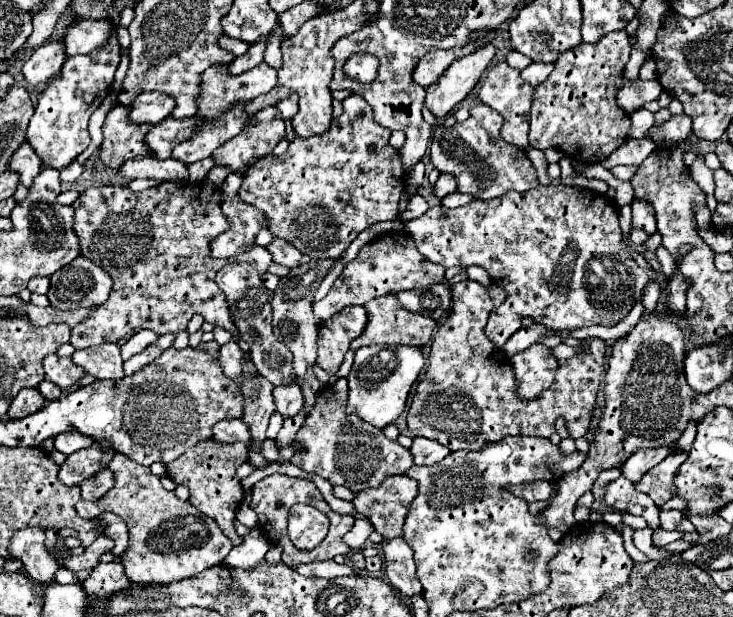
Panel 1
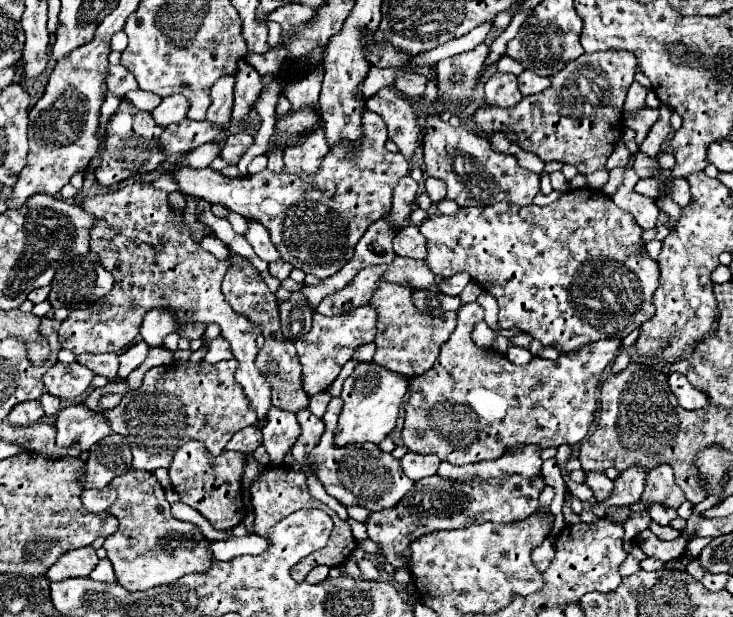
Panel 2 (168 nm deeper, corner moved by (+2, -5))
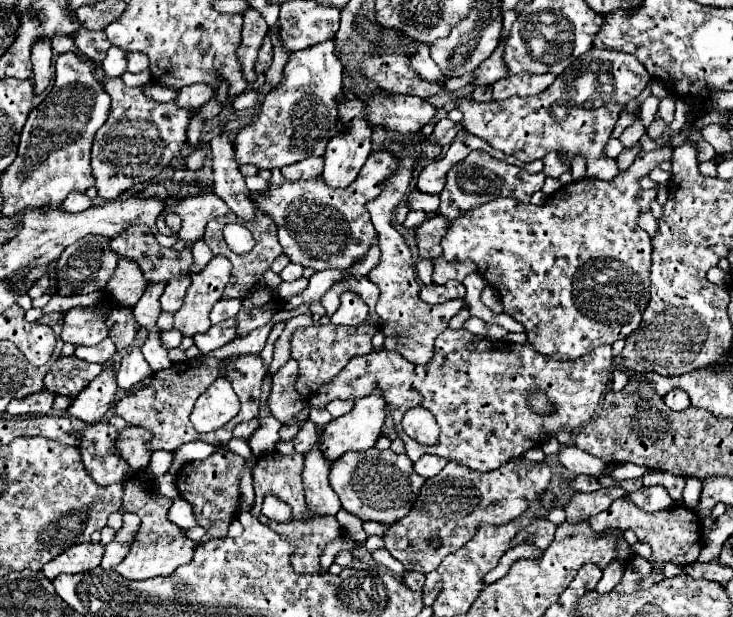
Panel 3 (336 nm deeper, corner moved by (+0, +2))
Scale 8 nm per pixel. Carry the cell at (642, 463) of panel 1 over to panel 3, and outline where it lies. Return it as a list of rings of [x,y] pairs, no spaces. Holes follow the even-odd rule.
[[[602,488],[592,494],[572,494],[564,504],[566,520],[568,524],[578,524],[582,520],[588,520],[590,516],[610,508],[612,502],[622,498],[624,494],[626,492],[622,488]]]

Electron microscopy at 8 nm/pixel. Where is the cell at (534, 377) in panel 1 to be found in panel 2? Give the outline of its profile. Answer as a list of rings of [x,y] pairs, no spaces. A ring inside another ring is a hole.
[[[510,347],[506,351],[506,357],[516,365],[528,365],[532,361],[532,353],[528,349],[522,349],[522,347]]]

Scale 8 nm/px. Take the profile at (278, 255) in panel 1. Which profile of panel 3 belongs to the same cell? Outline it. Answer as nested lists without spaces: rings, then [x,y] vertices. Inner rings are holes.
[[[218,134],[210,142],[212,150],[212,172],[214,172],[214,194],[220,196],[230,210],[242,220],[254,220],[254,200],[244,184],[244,176],[234,160],[234,148],[226,134]]]

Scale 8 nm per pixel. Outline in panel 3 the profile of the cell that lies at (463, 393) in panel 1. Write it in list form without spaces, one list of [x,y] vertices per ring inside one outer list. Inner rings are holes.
[[[448,328],[434,342],[434,360],[430,360],[430,364],[424,364],[424,366],[410,364],[404,356],[398,356],[398,352],[384,352],[384,350],[372,352],[368,356],[354,356],[354,360],[350,360],[348,366],[342,372],[338,372],[338,376],[334,376],[334,380],[330,380],[328,384],[322,384],[322,388],[310,398],[310,406],[312,408],[324,408],[330,400],[362,398],[362,396],[370,396],[372,390],[380,388],[380,392],[386,400],[386,406],[392,412],[396,432],[404,440],[406,456],[412,462],[416,462],[422,454],[436,454],[436,456],[442,456],[446,460],[464,464],[472,470],[490,472],[494,468],[500,468],[508,460],[522,456],[528,448],[542,446],[548,438],[556,436],[556,432],[560,428],[578,430],[578,428],[586,426],[596,412],[596,406],[602,398],[602,392],[606,390],[606,384],[610,380],[610,372],[612,372],[612,346],[596,348],[594,352],[590,352],[578,360],[558,362],[558,360],[550,360],[548,356],[534,352],[528,344],[506,344],[506,342],[488,340],[482,336],[480,336],[480,350],[478,350],[478,336],[476,334],[472,334],[464,328],[460,328],[460,330]],[[534,388],[542,390],[550,398],[550,402],[556,406],[554,414],[540,416],[540,414],[530,410],[528,396]],[[414,406],[422,406],[434,414],[438,426],[442,428],[438,444],[422,446],[422,444],[414,442],[408,434],[404,434],[400,420],[402,420],[404,412],[414,408]]]

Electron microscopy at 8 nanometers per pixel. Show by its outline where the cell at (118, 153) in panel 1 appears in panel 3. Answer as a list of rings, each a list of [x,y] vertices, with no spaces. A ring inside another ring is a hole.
[[[100,66],[94,68],[102,90],[112,96],[112,108],[104,126],[94,134],[92,144],[92,170],[96,178],[98,196],[116,200],[138,182],[150,182],[186,144],[186,128],[190,110],[178,108],[174,102],[162,104],[144,94],[142,88],[128,88],[122,78],[106,78]]]

